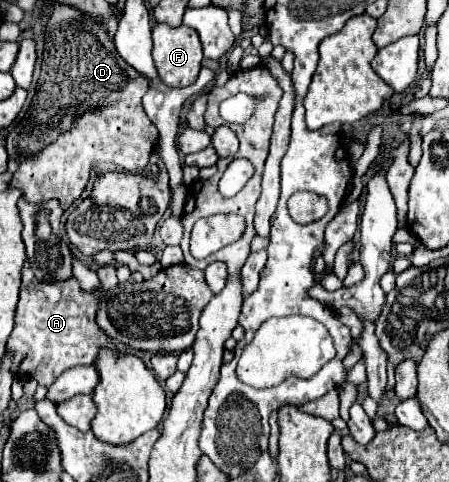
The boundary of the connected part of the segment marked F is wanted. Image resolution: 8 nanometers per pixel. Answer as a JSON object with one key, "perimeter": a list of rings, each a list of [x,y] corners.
{"perimeter":[[[155,24],[153,26],[153,60],[155,68],[159,72],[159,80],[171,88],[183,88],[189,86],[197,80],[199,66],[203,60],[203,50],[201,50],[201,40],[197,32],[189,26],[167,26],[167,24]]]}

